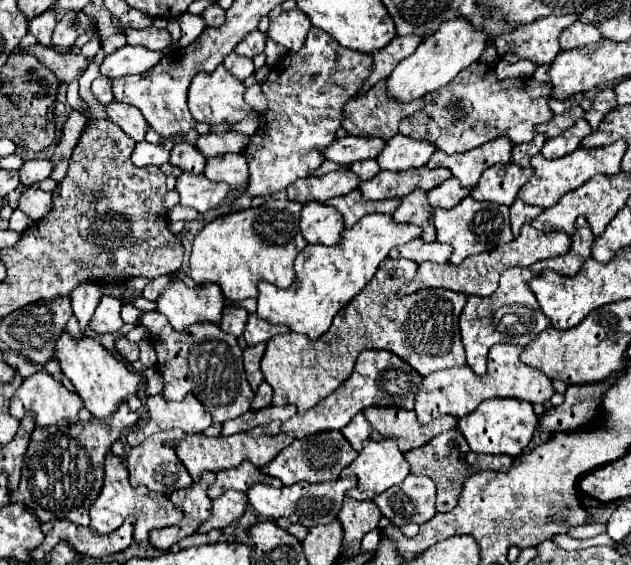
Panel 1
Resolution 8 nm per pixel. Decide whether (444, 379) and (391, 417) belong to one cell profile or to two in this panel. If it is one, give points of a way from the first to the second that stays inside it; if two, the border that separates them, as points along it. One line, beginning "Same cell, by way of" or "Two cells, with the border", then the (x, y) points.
Two cells, with the border (414, 411), (416, 412), (419, 424), (422, 425), (430, 424), (433, 420), (447, 414), (453, 415), (458, 419)

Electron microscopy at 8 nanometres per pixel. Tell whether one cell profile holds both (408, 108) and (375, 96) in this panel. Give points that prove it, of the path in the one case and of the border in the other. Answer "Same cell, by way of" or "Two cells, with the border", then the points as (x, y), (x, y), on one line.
Same cell, by way of (390, 106)

